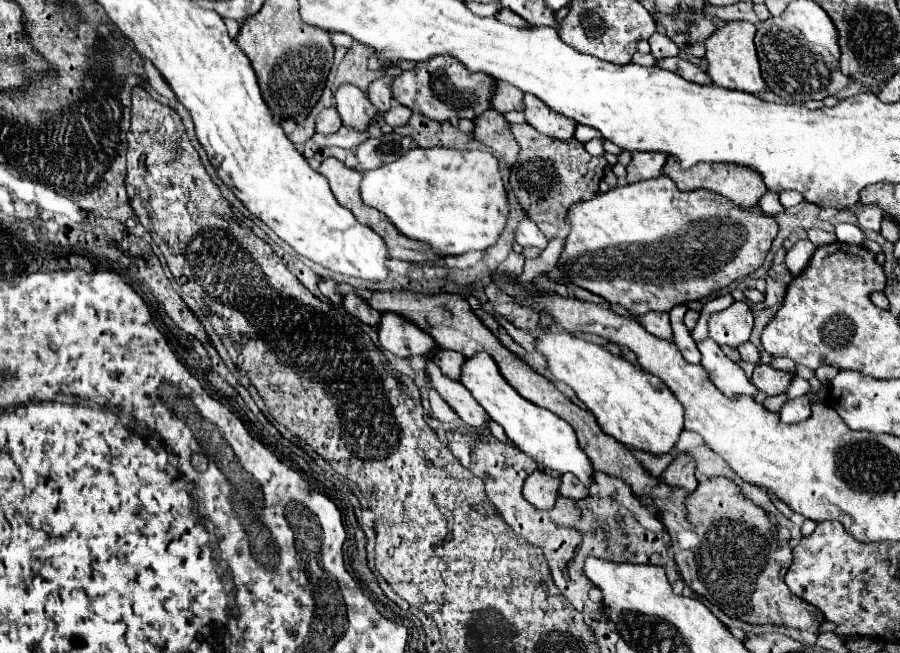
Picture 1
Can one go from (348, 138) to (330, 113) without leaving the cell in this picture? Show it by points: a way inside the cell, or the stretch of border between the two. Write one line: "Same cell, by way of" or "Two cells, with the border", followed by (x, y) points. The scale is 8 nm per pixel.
Two cells, with the border (316, 133), (322, 135), (335, 134), (335, 132), (338, 132), (341, 129), (342, 125)

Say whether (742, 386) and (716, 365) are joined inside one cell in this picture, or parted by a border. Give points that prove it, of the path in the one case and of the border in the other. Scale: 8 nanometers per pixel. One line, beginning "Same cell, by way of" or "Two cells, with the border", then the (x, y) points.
Same cell, by way of (729, 376)

